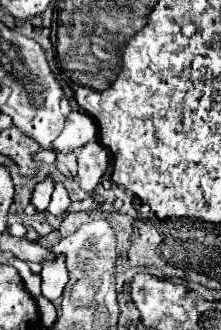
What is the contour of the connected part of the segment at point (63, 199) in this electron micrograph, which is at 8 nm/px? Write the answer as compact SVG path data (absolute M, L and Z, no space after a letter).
M56 184L54 186L54 194L52 194L52 202L48 206L48 212L52 216L62 216L70 206L70 198L68 198L68 192L62 184Z

